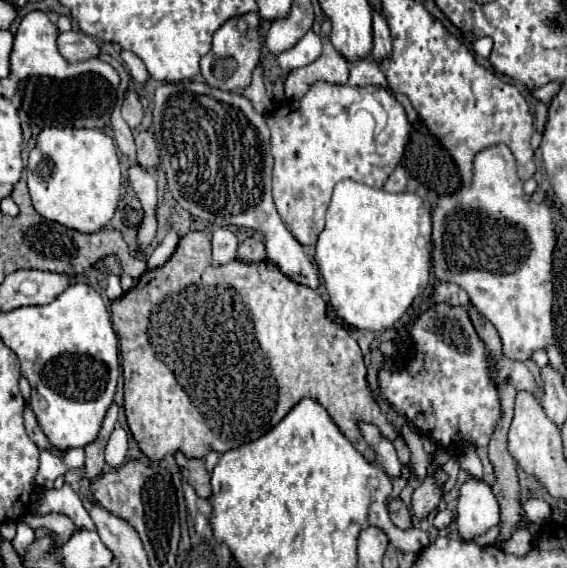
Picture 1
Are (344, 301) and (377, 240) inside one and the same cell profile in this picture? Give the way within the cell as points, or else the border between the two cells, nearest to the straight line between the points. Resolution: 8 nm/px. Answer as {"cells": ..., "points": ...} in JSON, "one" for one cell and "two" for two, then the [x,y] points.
{"cells":"one","points":[[350,301],[365,264]]}

